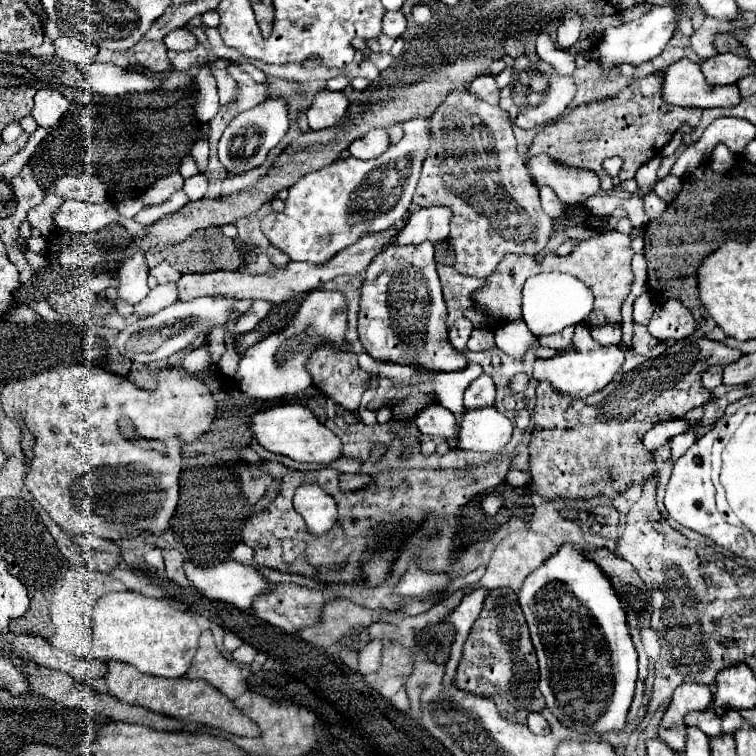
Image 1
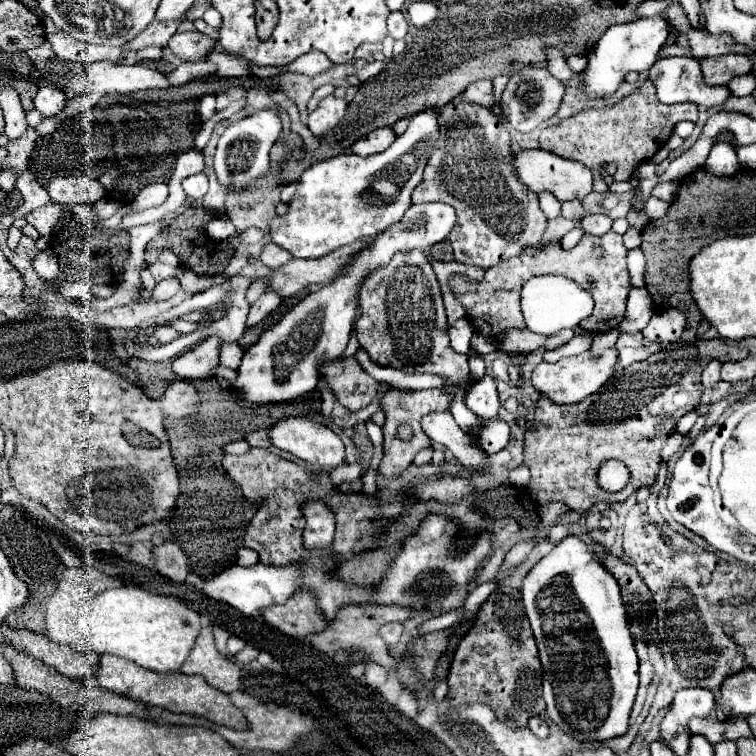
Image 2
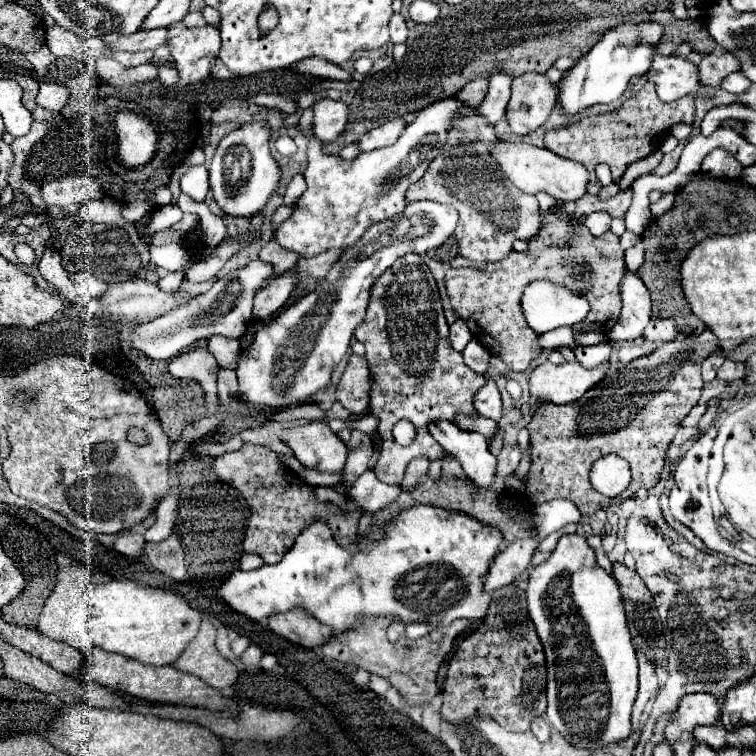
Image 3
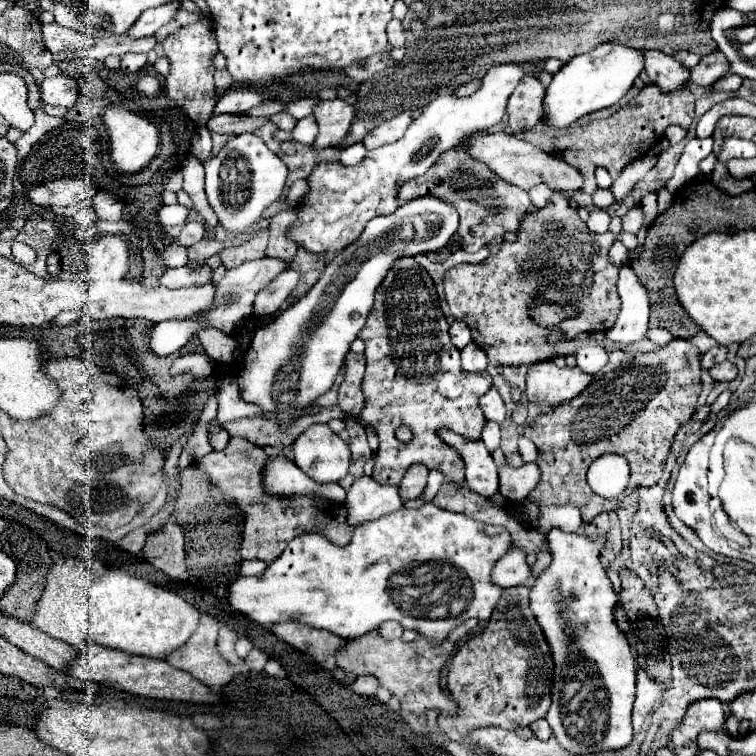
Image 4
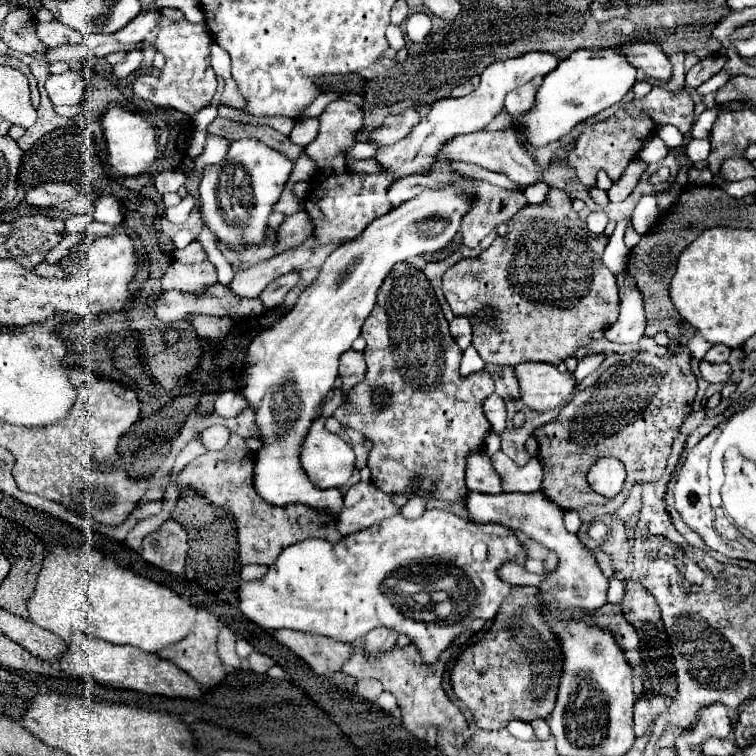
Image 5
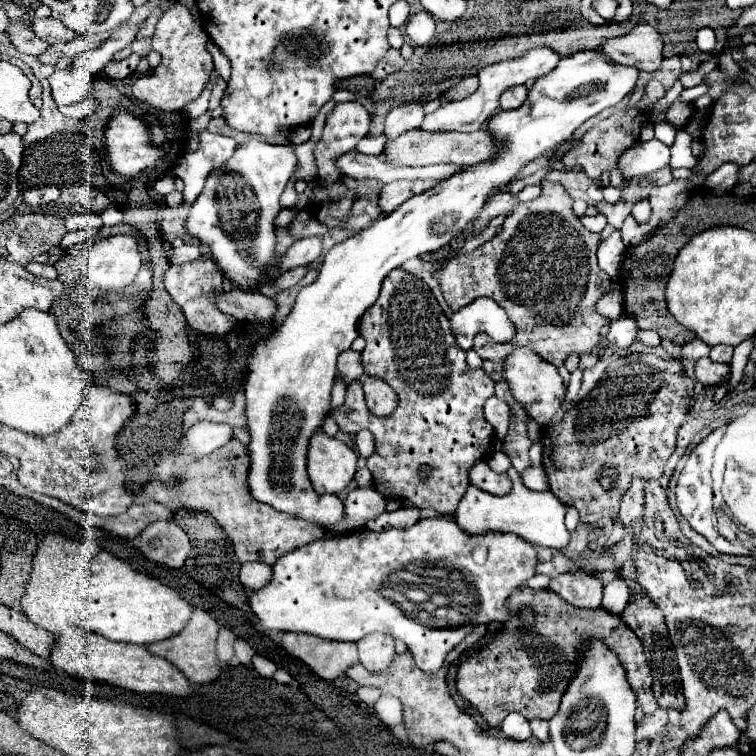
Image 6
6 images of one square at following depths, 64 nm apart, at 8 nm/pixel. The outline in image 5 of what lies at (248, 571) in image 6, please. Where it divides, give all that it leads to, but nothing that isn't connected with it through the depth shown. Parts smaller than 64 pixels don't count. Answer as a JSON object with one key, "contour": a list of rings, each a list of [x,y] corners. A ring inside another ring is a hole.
{"contour":[[[246,564],[246,566],[242,566],[240,576],[242,576],[244,580],[258,580],[258,578],[262,578],[262,574],[264,574],[266,570],[268,570],[268,568],[266,568],[266,566],[260,566],[260,564]]]}

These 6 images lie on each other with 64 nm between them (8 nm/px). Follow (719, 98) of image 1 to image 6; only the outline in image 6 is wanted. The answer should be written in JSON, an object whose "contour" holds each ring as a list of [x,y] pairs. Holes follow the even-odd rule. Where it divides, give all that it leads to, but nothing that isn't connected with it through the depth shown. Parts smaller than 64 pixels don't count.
{"contour":[[[638,24],[626,36],[612,38],[602,46],[618,64],[634,66],[644,72],[656,72],[662,68],[662,36],[650,24]]]}

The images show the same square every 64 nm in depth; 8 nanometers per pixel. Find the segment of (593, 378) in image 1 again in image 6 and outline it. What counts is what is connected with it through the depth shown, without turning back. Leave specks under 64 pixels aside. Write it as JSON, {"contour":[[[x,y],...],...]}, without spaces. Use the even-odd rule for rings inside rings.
{"contour":[[[516,348],[516,352],[512,352],[512,356],[508,356],[508,360],[504,362],[504,374],[516,400],[542,428],[548,426],[566,396],[566,384],[562,382],[556,366],[540,360],[538,356],[534,356],[534,352],[528,352],[528,348]]]}

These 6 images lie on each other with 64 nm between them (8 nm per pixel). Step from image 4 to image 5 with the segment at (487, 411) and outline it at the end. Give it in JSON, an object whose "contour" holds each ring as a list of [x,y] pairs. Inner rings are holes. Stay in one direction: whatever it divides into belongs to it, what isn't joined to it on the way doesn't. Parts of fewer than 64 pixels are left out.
{"contour":[[[496,392],[484,400],[484,414],[488,422],[492,424],[492,428],[500,434],[506,426],[506,406],[504,406],[504,400]]]}

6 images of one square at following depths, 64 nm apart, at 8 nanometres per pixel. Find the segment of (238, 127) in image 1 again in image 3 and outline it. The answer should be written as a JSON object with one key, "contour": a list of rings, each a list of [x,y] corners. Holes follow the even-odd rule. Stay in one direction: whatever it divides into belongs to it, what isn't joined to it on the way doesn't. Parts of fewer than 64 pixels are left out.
{"contour":[[[252,122],[248,126],[240,126],[228,132],[220,140],[212,158],[210,186],[214,190],[218,206],[224,208],[228,216],[252,216],[272,198],[278,188],[280,170],[270,154],[270,140],[268,136],[264,136],[264,124],[266,122]]]}

